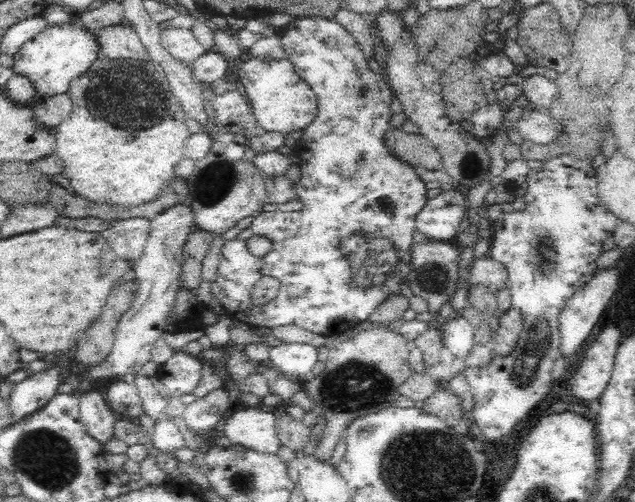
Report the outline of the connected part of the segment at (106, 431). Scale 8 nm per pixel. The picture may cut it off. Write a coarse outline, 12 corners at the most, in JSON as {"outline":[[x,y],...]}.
{"outline":[[105,390],[79,394],[80,417],[101,445],[119,418]]}

